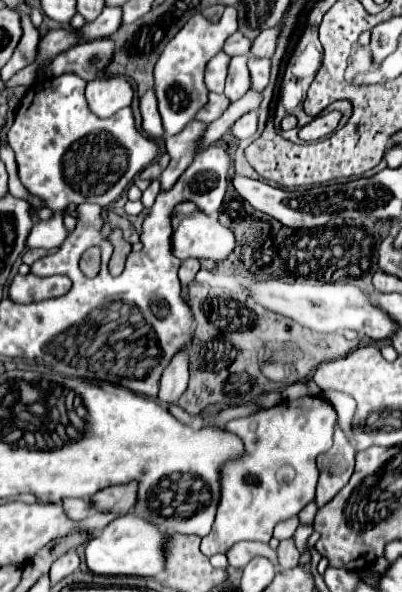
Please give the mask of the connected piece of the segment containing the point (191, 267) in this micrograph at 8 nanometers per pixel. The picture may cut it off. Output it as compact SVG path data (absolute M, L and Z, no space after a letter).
M194 258L184 260L180 270L178 270L178 278L180 278L180 284L182 284L182 296L184 296L186 304L190 304L190 300L188 300L188 284L194 280L198 270L200 270L200 262L194 260Z

